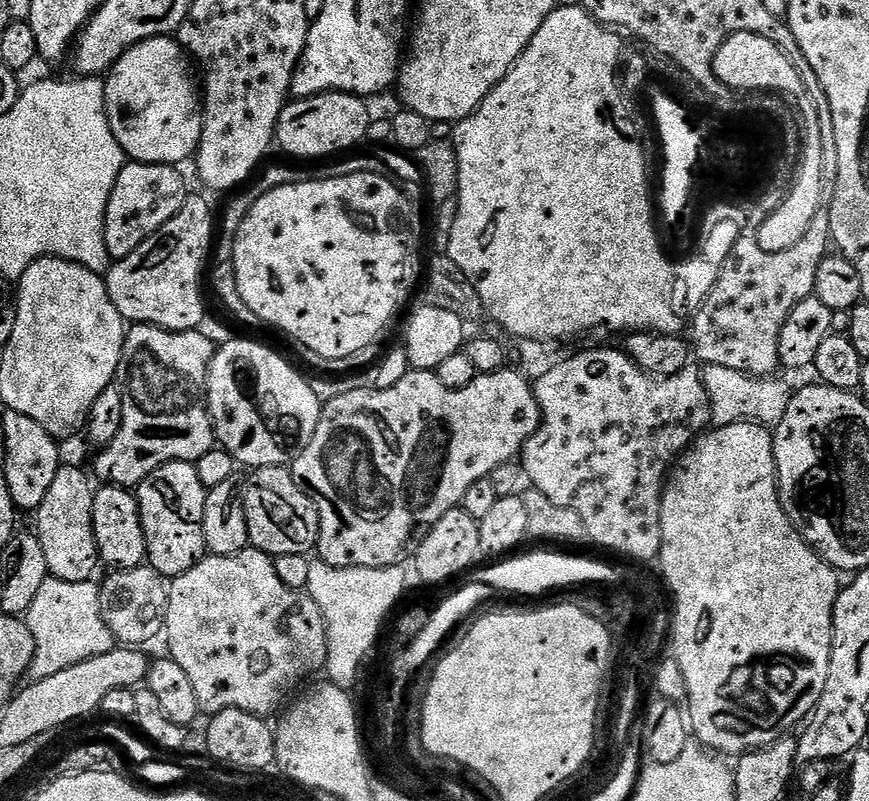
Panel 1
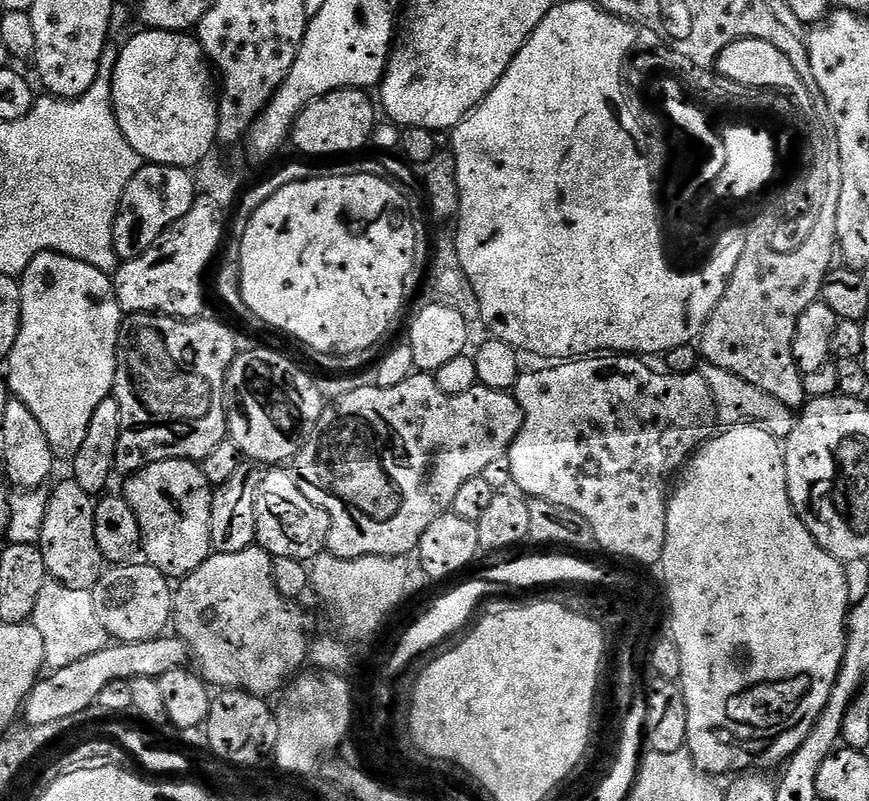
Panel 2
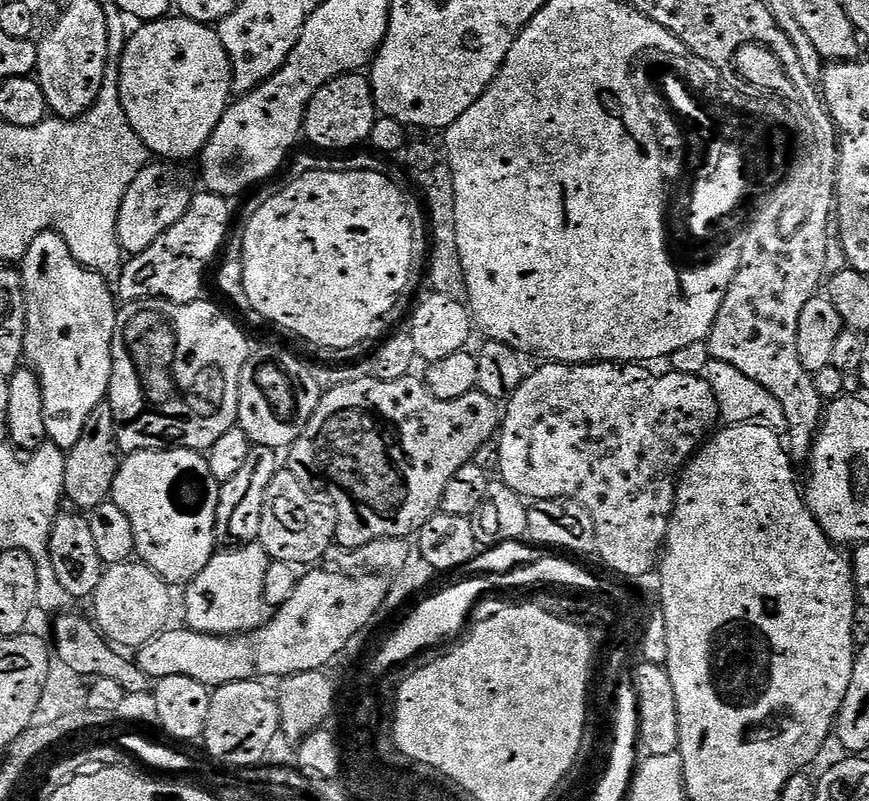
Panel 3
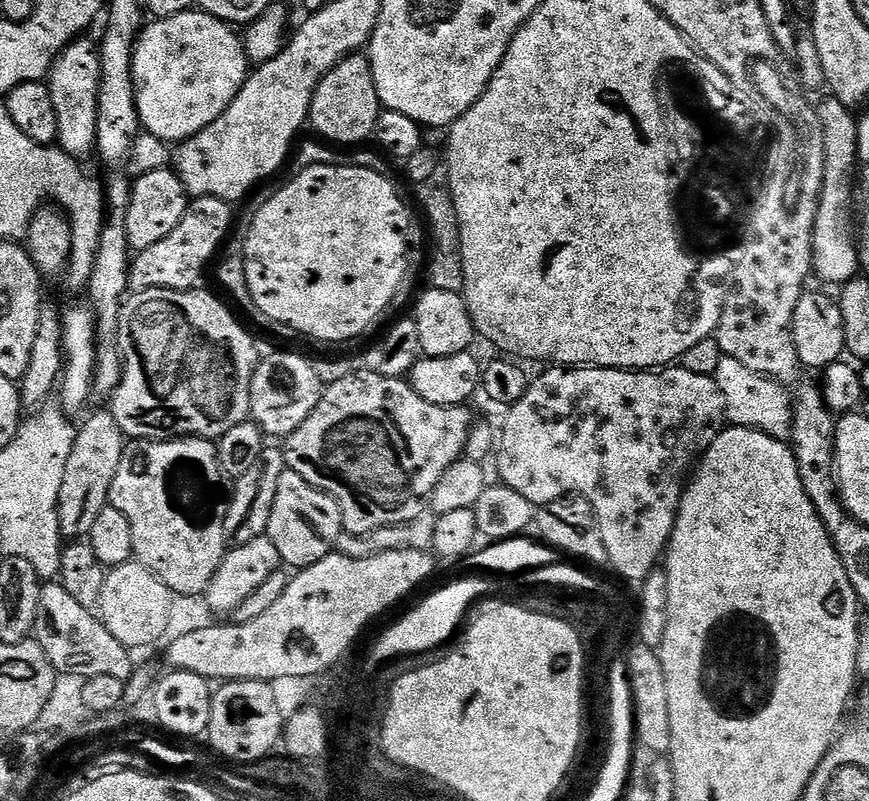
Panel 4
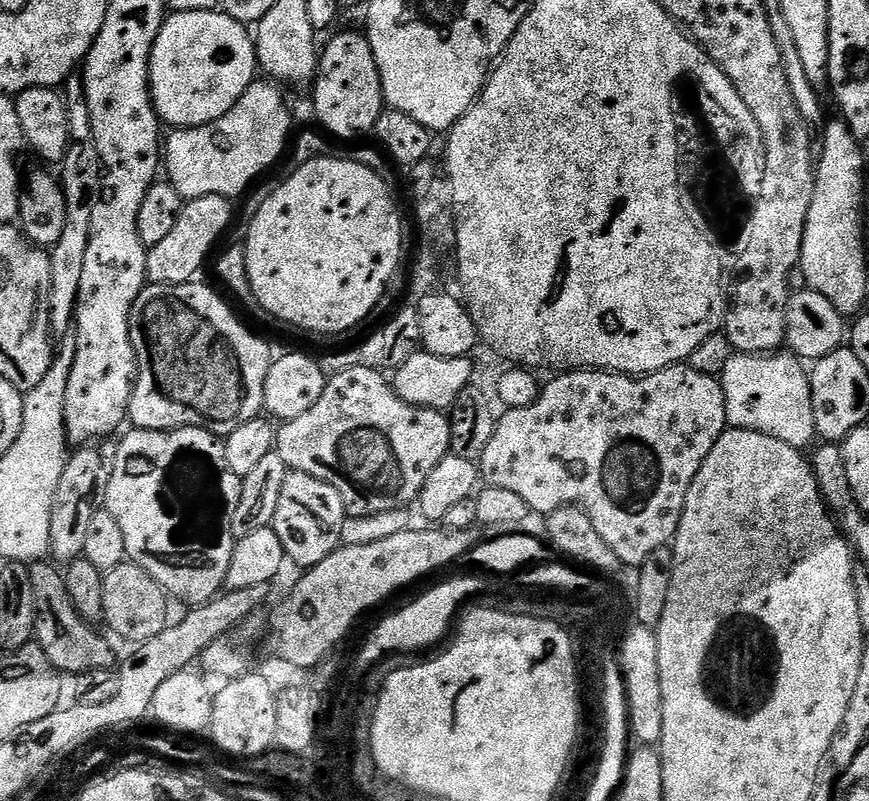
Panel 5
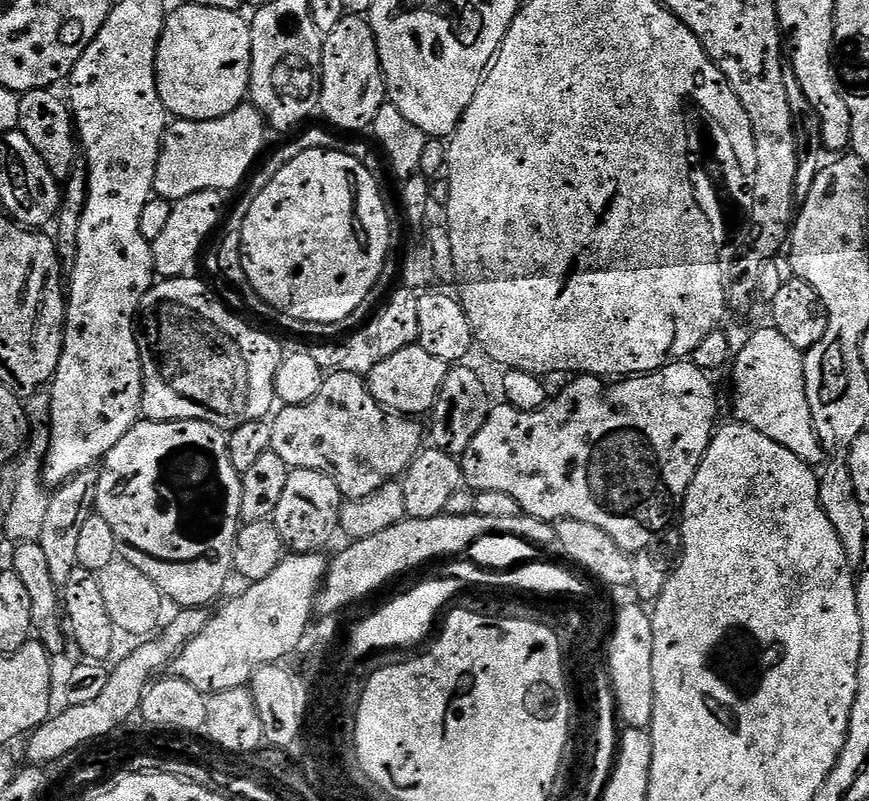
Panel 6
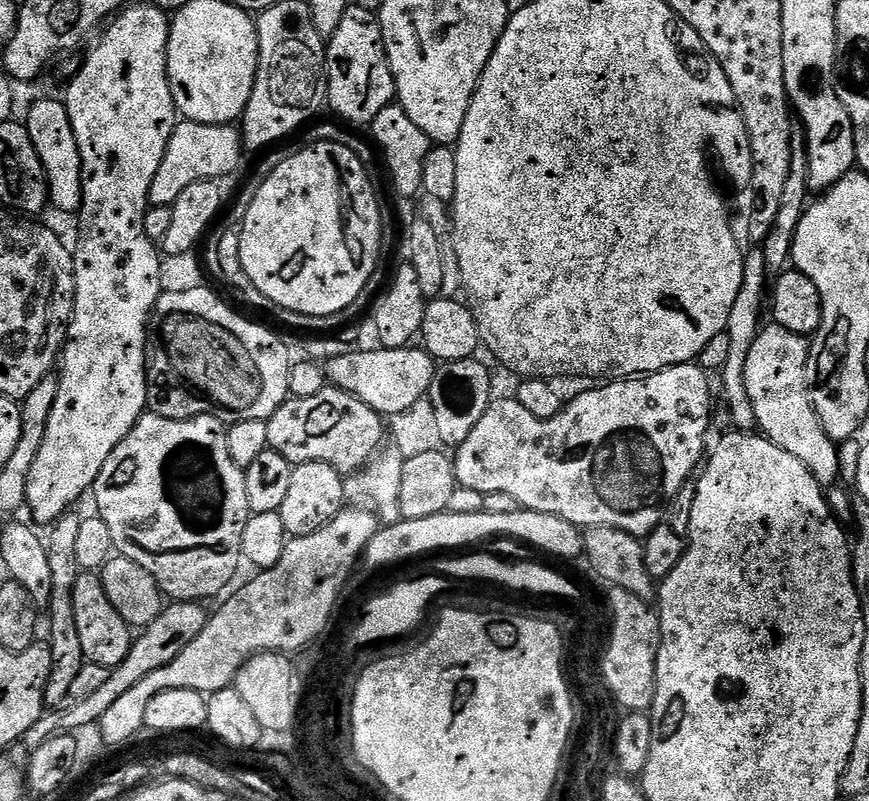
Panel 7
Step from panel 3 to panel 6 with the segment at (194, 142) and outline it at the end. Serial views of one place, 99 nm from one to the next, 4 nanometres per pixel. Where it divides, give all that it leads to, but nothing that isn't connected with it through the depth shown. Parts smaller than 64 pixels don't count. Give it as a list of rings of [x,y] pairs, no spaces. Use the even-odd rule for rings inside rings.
[[[184,2],[177,12],[167,13],[156,51],[156,81],[164,108],[182,120],[213,120],[230,114],[245,103],[251,82],[251,30],[240,12],[214,10]]]

